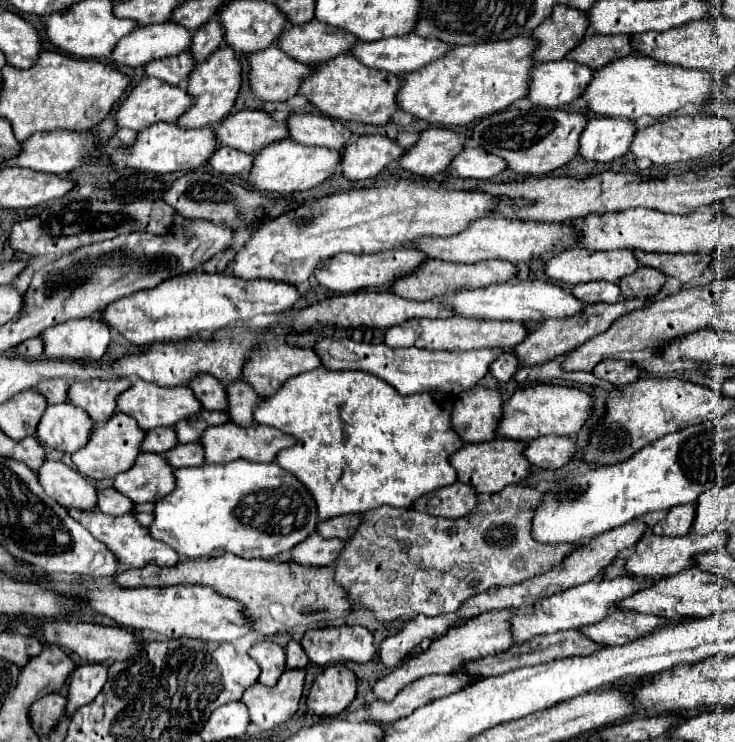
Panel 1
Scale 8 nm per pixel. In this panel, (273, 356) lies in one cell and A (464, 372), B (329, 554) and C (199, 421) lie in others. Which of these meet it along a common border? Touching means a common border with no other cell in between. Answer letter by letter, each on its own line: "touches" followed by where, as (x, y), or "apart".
A: touches (317, 355)
B: apart
C: apart

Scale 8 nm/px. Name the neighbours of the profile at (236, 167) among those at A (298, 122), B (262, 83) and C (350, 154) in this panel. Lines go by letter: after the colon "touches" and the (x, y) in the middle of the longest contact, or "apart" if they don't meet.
A: apart
B: apart
C: apart

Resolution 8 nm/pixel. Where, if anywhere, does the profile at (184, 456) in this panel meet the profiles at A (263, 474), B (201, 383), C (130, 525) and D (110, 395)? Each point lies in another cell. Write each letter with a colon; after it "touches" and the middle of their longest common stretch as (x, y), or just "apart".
A: touches (188, 466)
B: apart
C: apart
D: apart

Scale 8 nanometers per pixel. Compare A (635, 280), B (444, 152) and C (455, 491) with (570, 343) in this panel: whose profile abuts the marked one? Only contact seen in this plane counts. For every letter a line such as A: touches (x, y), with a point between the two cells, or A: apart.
A: touches (634, 297)
B: apart
C: apart

